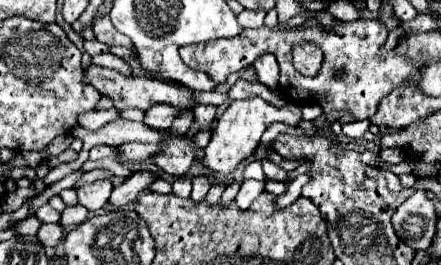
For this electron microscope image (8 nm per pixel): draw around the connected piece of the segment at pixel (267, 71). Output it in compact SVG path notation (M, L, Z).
M265 54L261 58L255 60L253 64L255 72L257 72L257 80L265 86L269 86L271 90L275 90L279 86L279 64L271 54Z

